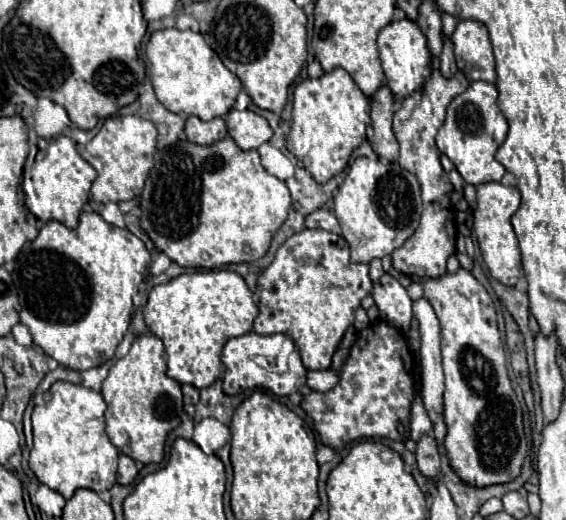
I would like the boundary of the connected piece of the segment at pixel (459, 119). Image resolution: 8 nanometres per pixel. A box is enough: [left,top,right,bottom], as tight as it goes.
[436,82,508,184]

